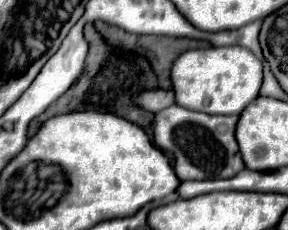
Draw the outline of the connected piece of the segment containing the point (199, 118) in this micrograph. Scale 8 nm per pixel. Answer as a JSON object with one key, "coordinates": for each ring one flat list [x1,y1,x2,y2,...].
{"coordinates":[[172,105,154,117,154,145,174,155,174,171,182,181,228,179,246,167,236,141,236,123,238,115,210,115]]}

